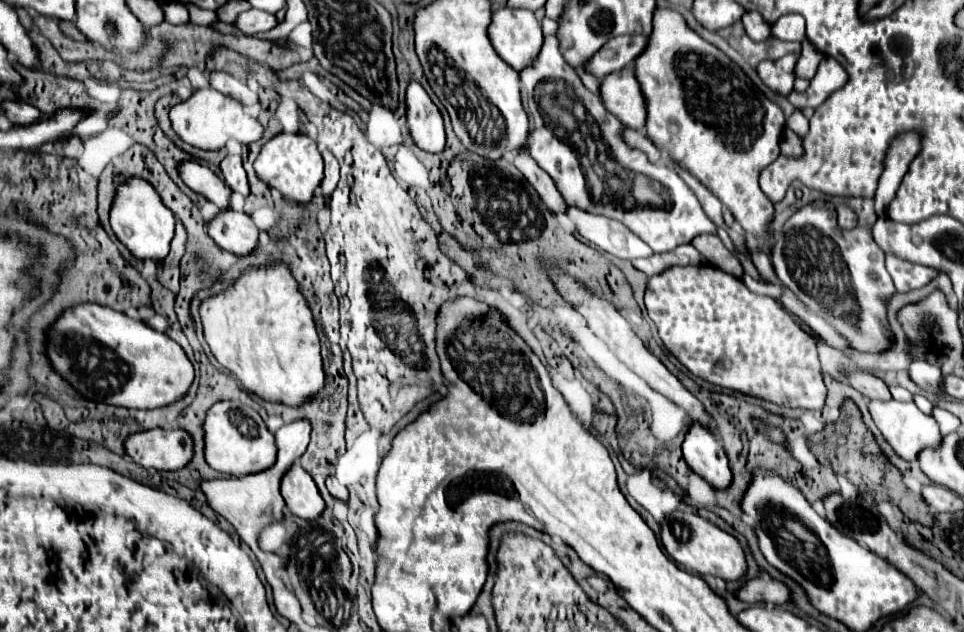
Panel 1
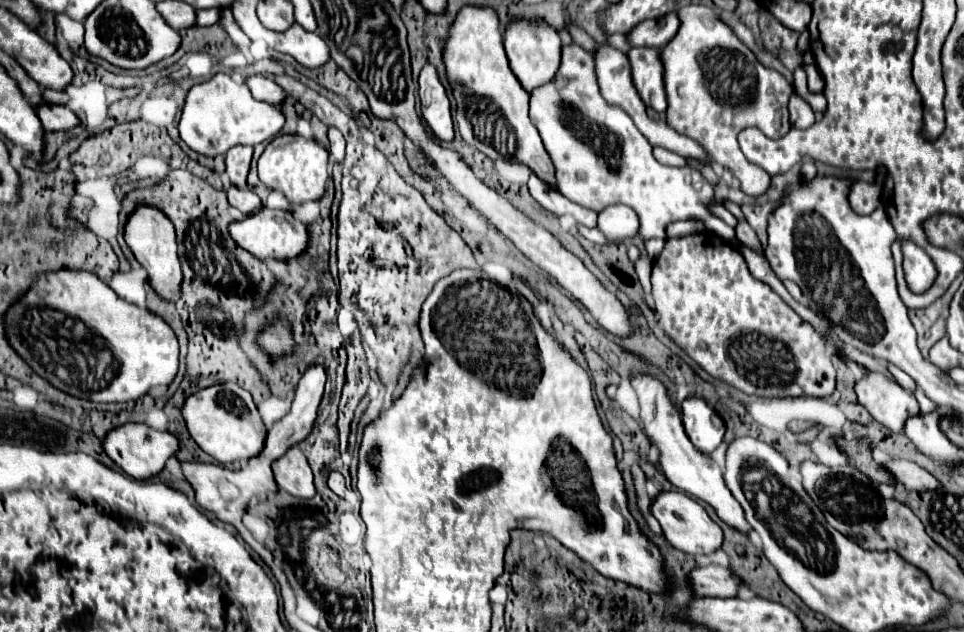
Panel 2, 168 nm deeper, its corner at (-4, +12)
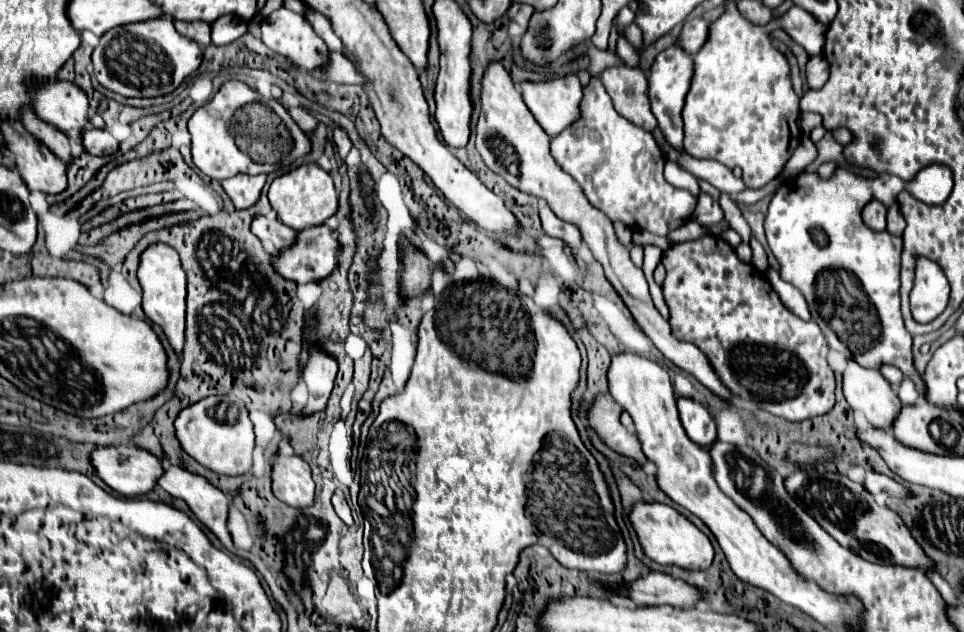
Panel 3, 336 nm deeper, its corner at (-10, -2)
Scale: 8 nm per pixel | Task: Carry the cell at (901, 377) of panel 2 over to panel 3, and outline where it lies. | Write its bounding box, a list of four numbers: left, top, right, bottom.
[880,364,904,388]

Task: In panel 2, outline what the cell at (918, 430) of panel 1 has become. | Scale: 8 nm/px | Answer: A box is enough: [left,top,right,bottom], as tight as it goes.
[856,372,922,434]

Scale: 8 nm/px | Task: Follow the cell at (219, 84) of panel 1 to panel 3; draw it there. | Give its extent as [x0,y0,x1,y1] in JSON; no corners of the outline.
[288,108,318,132]

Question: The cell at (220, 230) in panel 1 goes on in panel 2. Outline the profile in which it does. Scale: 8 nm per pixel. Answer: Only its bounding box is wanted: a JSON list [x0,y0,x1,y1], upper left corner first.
[228,208,308,260]

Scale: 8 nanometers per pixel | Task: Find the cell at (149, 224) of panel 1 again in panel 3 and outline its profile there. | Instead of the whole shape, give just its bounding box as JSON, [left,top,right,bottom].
[138,244,186,356]

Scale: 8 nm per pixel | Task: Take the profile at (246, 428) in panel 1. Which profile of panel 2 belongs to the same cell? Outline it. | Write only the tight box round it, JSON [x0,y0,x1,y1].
[182,382,266,464]

